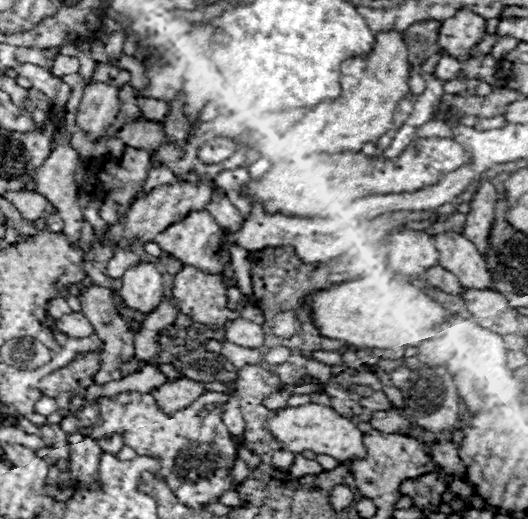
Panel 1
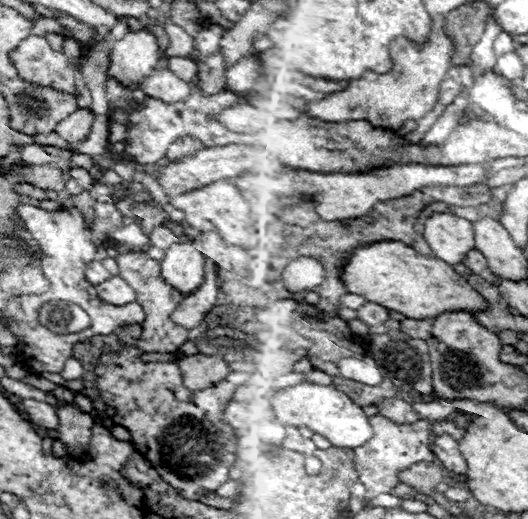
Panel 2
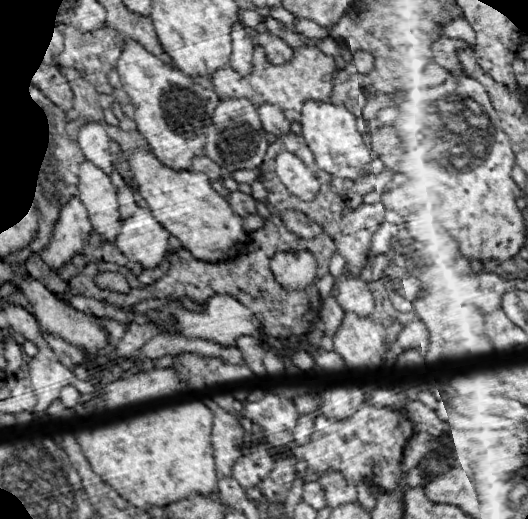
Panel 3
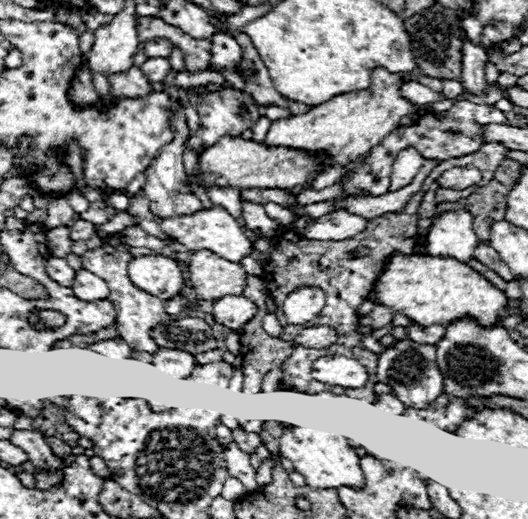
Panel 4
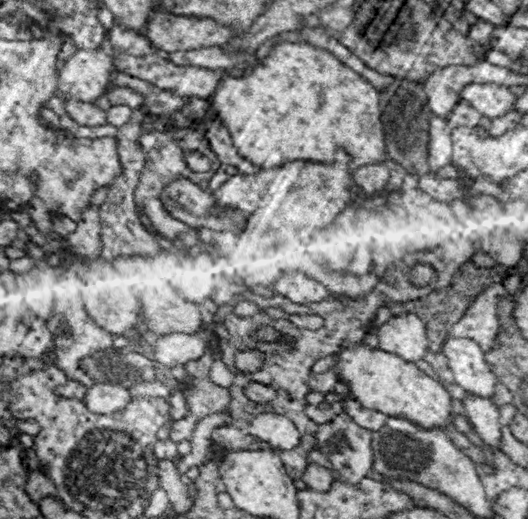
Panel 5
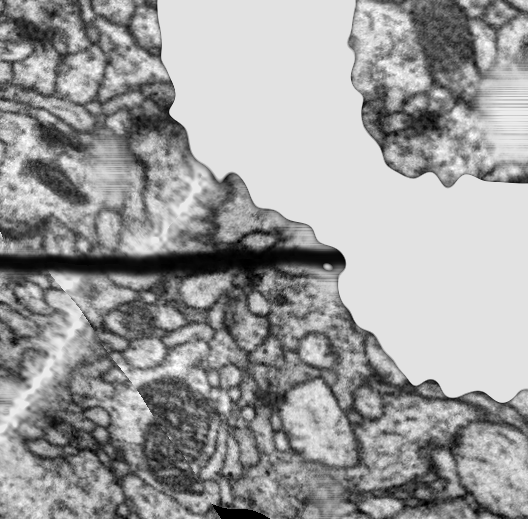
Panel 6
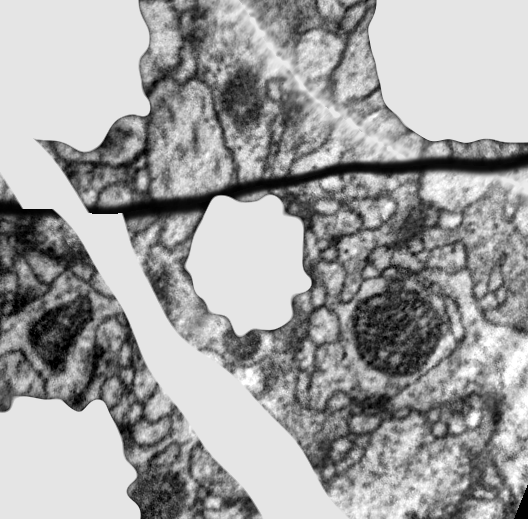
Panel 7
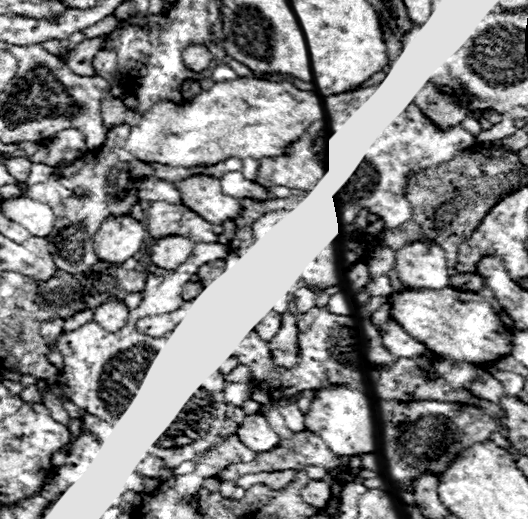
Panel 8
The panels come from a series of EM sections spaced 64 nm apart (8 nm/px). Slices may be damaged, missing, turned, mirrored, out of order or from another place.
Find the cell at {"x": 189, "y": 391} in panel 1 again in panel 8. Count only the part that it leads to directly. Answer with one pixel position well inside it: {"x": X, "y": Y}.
{"x": 111, "y": 317}

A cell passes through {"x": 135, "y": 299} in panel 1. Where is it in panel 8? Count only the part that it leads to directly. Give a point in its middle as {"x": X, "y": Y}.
{"x": 121, "y": 238}

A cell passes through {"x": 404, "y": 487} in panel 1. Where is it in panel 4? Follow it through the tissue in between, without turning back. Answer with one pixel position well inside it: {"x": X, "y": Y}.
{"x": 407, "y": 516}

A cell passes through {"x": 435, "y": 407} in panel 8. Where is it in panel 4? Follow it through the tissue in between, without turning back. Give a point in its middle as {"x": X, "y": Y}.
{"x": 403, "y": 479}

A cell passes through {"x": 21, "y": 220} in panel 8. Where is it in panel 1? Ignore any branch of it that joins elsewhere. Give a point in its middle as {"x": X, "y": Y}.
{"x": 76, "y": 326}

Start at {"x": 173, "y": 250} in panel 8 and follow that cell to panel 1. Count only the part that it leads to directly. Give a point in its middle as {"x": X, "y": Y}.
{"x": 249, "y": 335}

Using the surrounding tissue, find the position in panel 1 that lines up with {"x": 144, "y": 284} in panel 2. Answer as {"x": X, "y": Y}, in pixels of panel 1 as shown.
{"x": 104, "y": 314}

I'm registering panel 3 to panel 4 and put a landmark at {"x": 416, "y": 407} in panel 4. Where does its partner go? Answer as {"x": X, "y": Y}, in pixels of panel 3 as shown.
{"x": 248, "y": 101}

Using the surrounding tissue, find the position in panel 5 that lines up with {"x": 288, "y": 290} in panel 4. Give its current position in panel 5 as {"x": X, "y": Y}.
{"x": 238, "y": 339}

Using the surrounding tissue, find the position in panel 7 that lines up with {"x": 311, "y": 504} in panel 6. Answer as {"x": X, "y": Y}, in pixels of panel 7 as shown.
{"x": 519, "y": 208}

